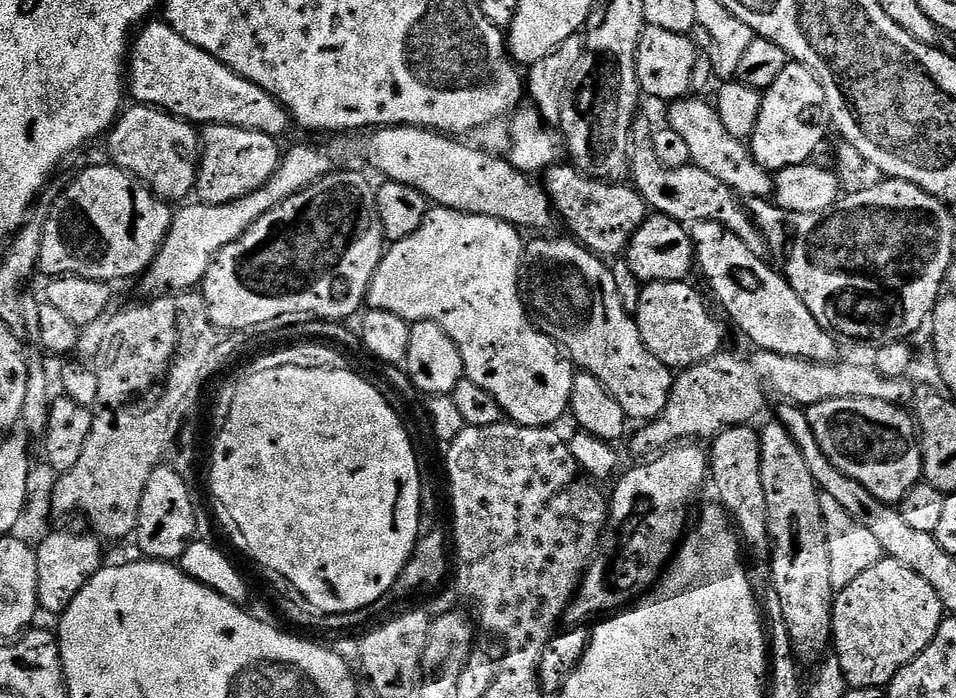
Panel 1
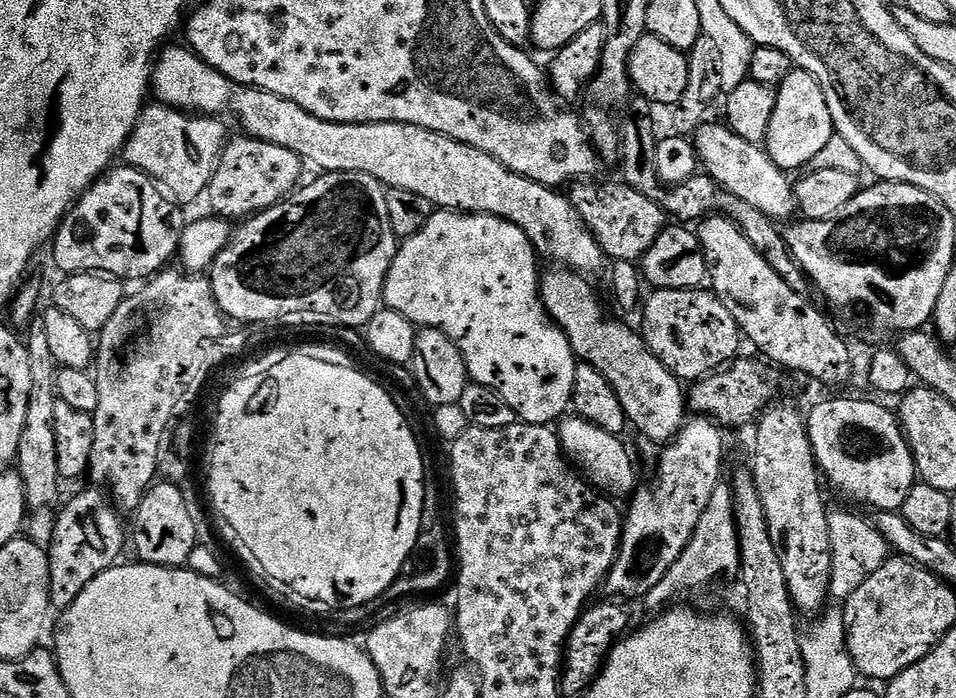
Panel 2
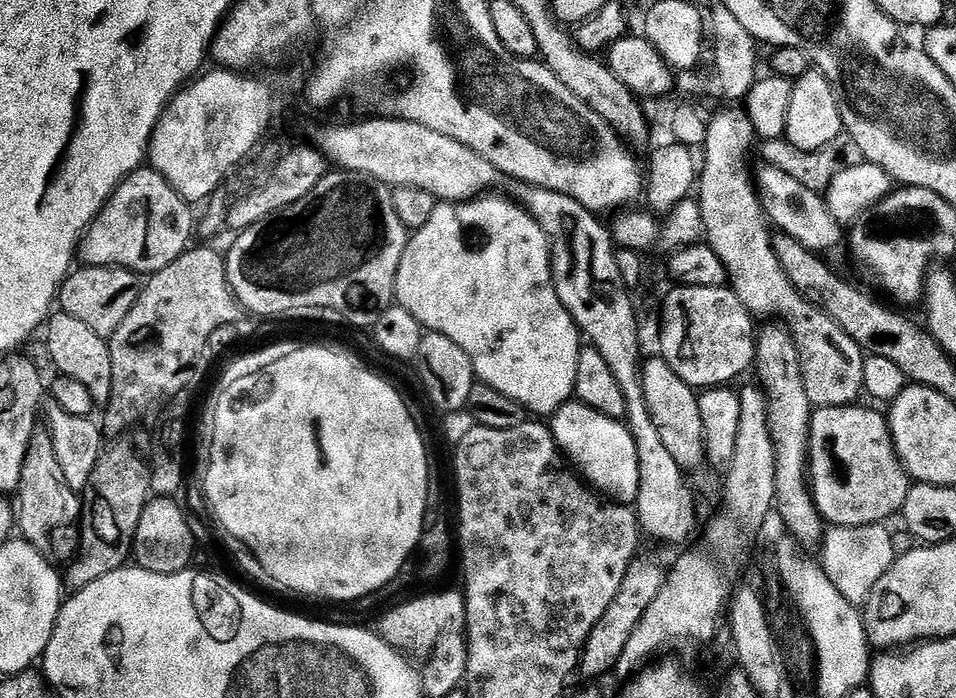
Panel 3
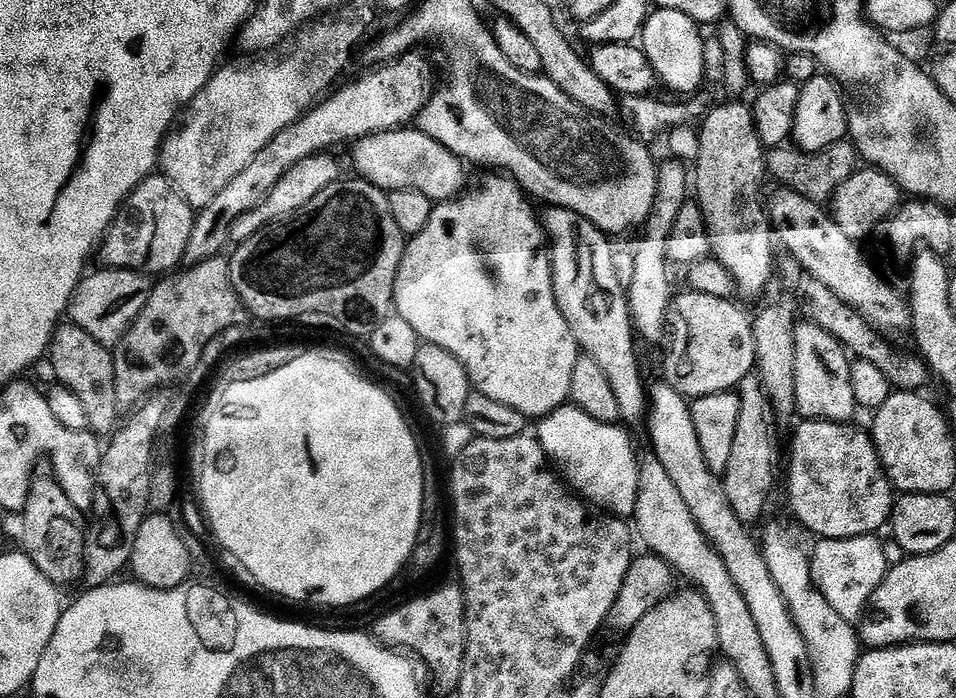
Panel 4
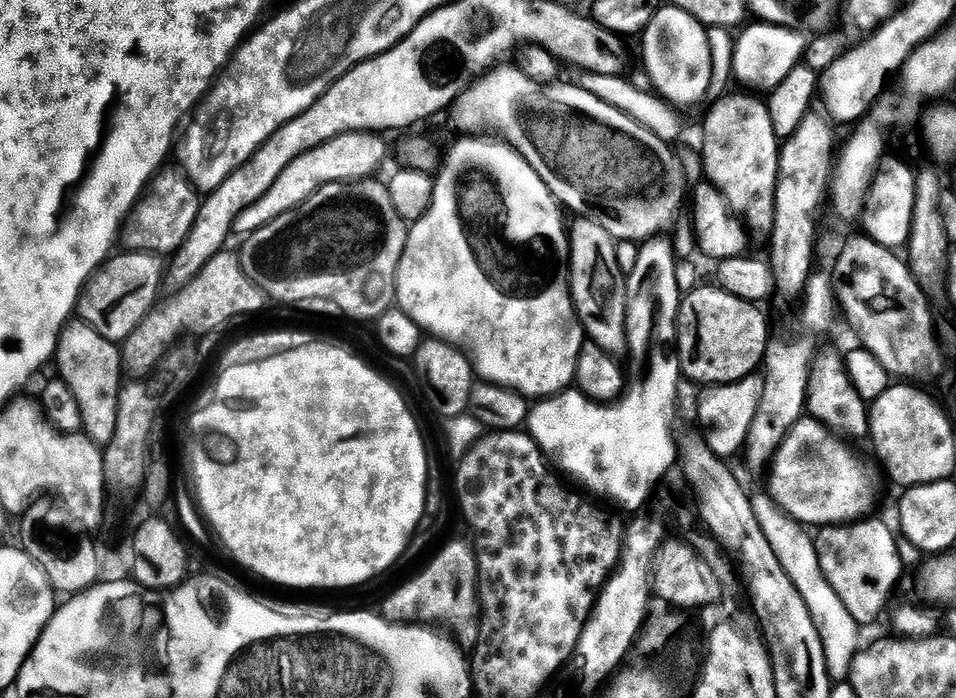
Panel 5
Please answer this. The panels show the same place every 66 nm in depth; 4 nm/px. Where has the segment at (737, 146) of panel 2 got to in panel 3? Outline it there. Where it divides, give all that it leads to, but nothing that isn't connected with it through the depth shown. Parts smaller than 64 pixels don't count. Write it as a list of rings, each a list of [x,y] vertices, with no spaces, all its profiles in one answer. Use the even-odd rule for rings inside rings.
[[[766,164],[762,168],[754,182],[765,217],[772,226],[775,225],[773,227],[777,231],[786,233],[805,250],[814,254],[824,254],[824,251],[834,249],[844,240],[843,227],[835,221],[825,207],[825,201],[819,193],[817,195],[811,189],[811,185],[782,172],[777,167]]]

